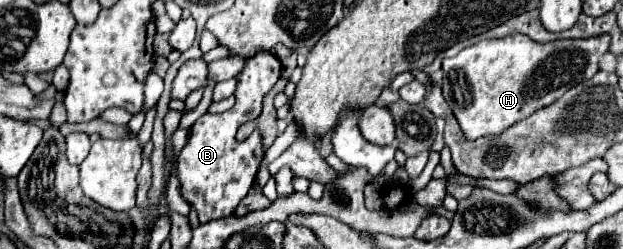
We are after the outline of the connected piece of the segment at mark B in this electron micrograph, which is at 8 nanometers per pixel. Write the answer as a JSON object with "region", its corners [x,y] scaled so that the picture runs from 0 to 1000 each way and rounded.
{"region":[[[411,213],[379,301],[379,414],[372,438],[353,462],[324,462],[308,510],[295,598],[286,614],[286,727],[289,775],[299,815],[305,815],[321,888],[340,888],[350,871],[366,871],[376,855],[382,815],[395,791],[408,735],[414,671],[424,639],[421,542],[411,526],[392,574],[379,566],[379,526],[385,502],[408,486],[421,454],[421,398],[446,325],[453,285],[449,237],[437,213]]]}

